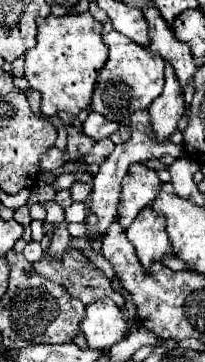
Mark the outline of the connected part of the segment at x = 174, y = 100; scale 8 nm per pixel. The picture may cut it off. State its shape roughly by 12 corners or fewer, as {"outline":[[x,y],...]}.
{"outline":[[166,66],[164,92],[148,108],[156,142],[174,134],[184,94]]}

